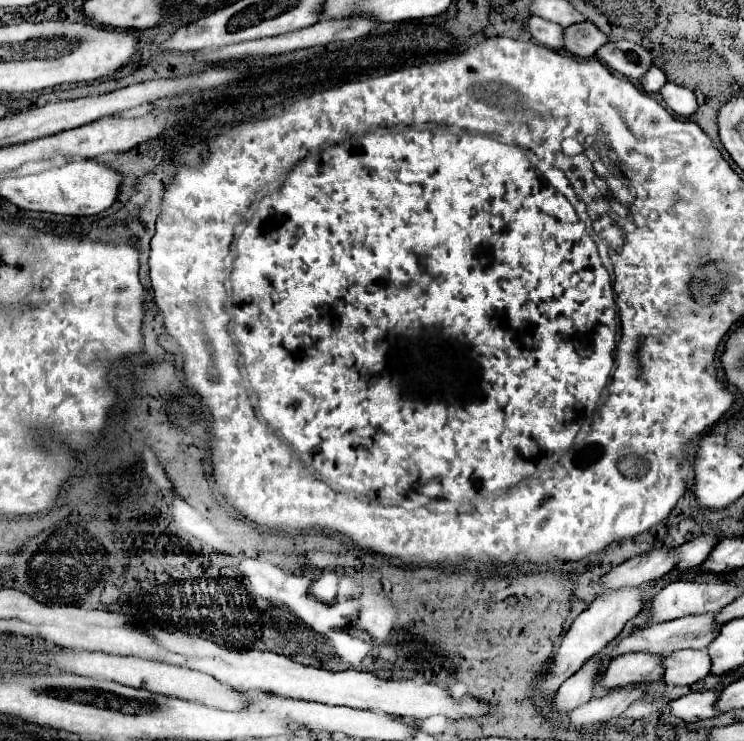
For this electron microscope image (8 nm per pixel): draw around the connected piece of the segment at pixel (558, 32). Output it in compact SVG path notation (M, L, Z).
M530 16L528 30L536 38L536 42L542 46L548 46L554 50L564 48L564 28L558 26L556 22L550 22L550 20L544 20L538 16Z

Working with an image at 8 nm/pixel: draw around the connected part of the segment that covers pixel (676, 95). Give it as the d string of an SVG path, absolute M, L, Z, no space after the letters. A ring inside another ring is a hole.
M668 82L662 90L660 90L664 102L668 104L668 108L672 112L676 112L678 116L682 118L690 118L692 114L696 114L698 110L698 102L696 102L696 96L688 90L688 88L682 88L682 86L676 86L672 82Z

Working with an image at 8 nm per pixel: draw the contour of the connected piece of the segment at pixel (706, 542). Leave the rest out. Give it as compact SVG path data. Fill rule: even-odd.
M702 534L702 536L696 536L694 540L678 546L678 556L680 556L680 564L678 568L690 568L690 566L698 566L702 564L708 556L710 556L710 550L718 544L718 536L716 534Z

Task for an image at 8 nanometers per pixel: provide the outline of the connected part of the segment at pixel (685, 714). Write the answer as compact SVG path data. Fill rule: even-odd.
M720 690L690 692L690 694L670 702L670 708L672 708L672 714L684 722L698 722L698 720L720 714L720 710L716 708L718 698L720 698Z

